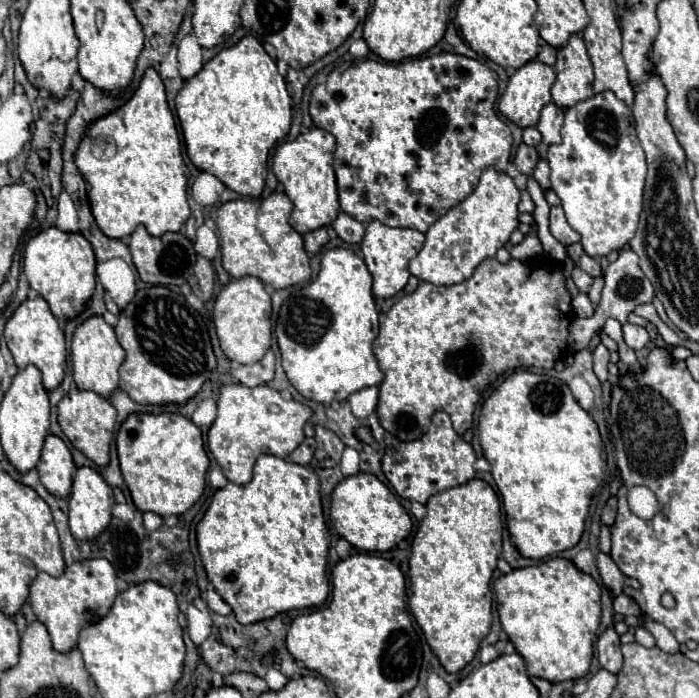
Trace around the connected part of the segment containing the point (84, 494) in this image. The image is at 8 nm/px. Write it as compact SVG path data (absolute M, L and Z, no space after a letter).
M78 467L70 493L70 531L84 541L96 537L112 519L112 487L92 467Z

